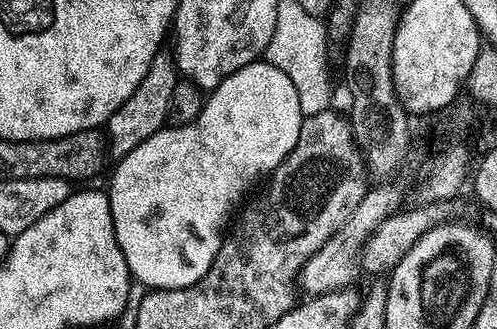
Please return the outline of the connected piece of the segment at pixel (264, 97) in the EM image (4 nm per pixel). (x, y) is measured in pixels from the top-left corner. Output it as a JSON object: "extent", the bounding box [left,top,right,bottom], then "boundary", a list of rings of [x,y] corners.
{"extent":[108,60,304,290],"boundary":[[[259,60],[232,72],[232,76],[224,79],[215,90],[209,91],[205,95],[201,112],[196,116],[196,120],[192,120],[192,124],[167,125],[165,128],[157,130],[152,136],[148,136],[148,140],[144,140],[136,148],[132,148],[132,152],[128,152],[128,156],[117,159],[115,166],[118,167],[115,168],[114,175],[110,178],[110,186],[108,185],[110,211],[112,212],[116,240],[120,244],[120,252],[124,252],[124,260],[128,264],[133,281],[135,283],[143,282],[150,290],[175,290],[197,284],[208,272],[208,268],[212,268],[212,260],[216,260],[216,252],[222,247],[224,235],[227,233],[236,211],[243,205],[242,197],[258,181],[261,183],[263,179],[273,174],[275,168],[288,156],[288,152],[292,152],[292,148],[300,136],[303,117],[304,115],[300,112],[300,96],[296,96],[296,84],[292,84],[292,80],[288,80],[288,76],[284,76],[284,72],[280,72],[280,68],[276,68],[271,62]]]}

